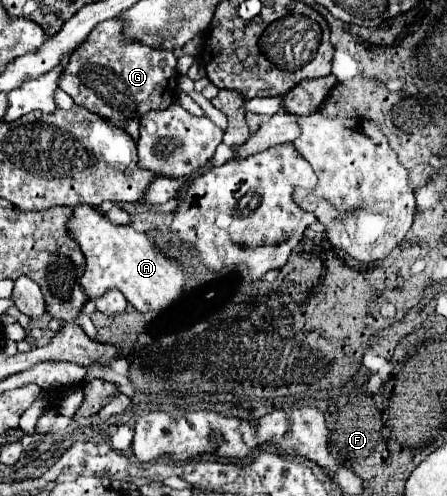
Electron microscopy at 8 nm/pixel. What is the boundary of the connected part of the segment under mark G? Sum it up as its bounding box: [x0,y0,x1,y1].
[59,19,179,141]

